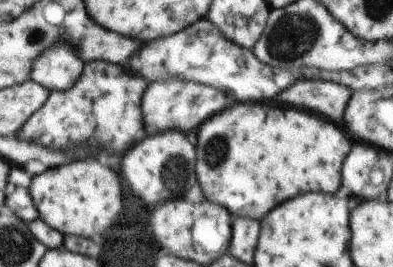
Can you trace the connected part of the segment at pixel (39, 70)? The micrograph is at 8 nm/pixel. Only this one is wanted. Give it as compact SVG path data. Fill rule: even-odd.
M48 46L32 64L31 81L48 91L69 90L80 78L84 63L70 46Z

